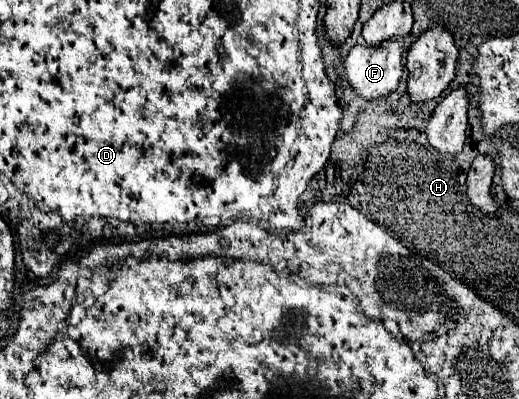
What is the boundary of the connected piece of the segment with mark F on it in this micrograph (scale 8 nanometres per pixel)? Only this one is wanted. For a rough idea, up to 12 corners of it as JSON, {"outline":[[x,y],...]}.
{"outline":[[398,40],[356,44],[348,82],[366,100],[396,90],[404,72]]}

